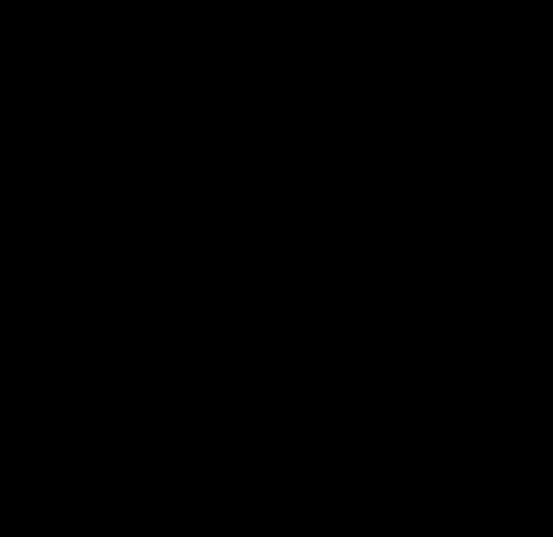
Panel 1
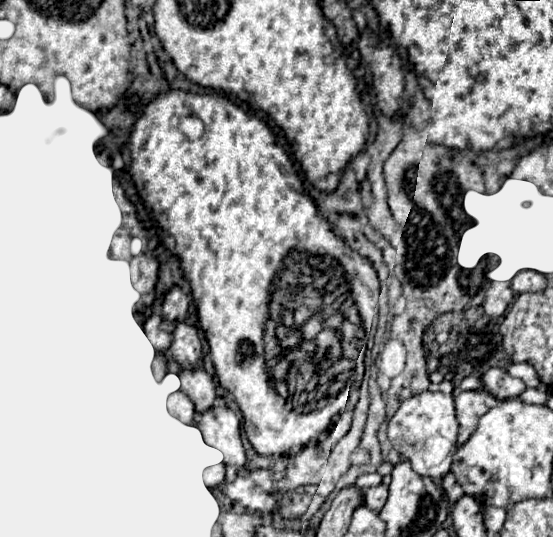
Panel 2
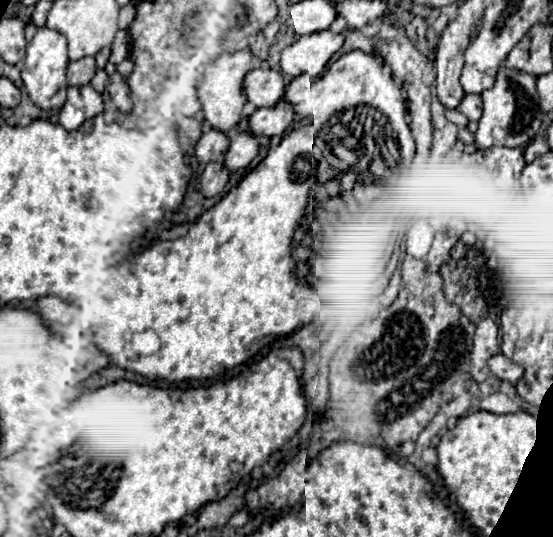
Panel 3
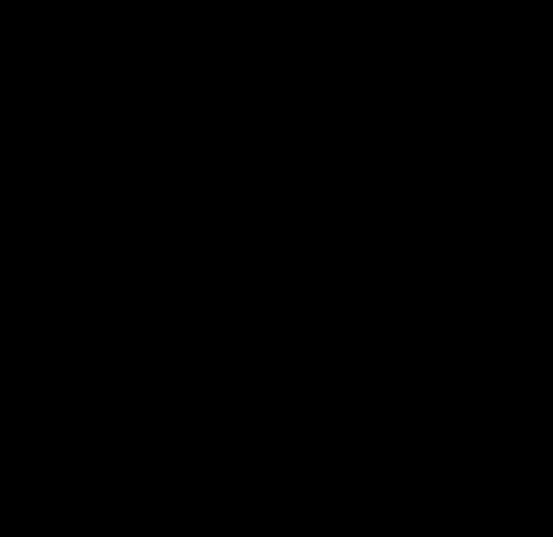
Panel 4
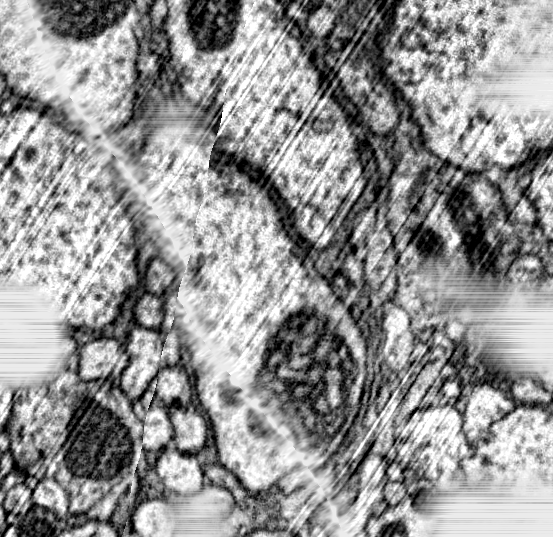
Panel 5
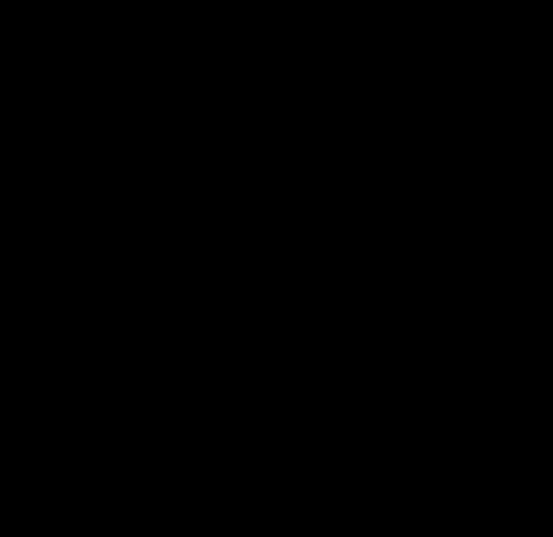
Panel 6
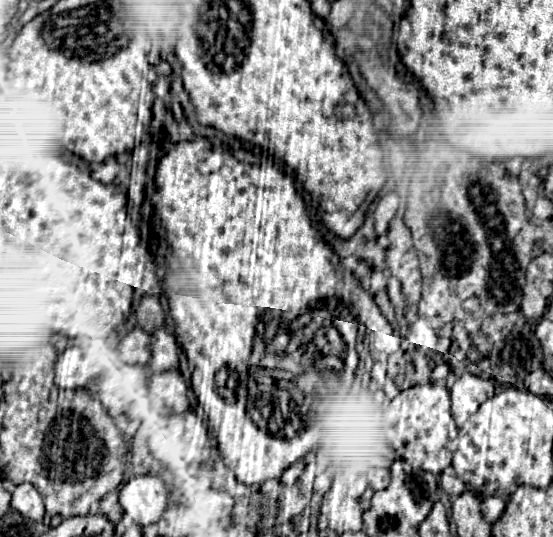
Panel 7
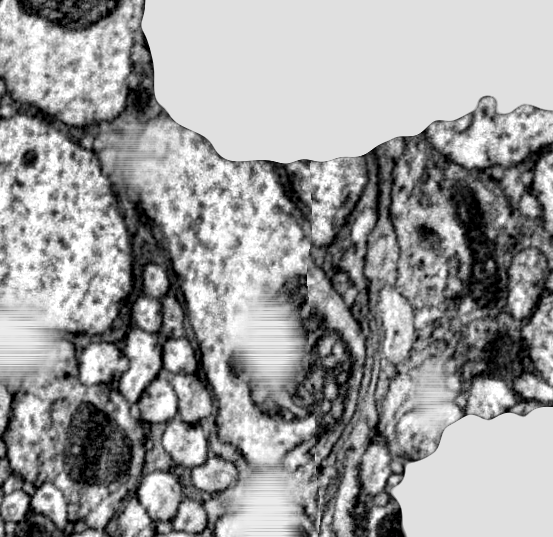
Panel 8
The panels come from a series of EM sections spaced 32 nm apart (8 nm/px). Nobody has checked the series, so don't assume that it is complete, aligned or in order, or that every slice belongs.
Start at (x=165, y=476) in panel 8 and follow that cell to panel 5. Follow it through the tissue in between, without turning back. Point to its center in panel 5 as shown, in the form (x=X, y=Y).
(x=154, y=522)

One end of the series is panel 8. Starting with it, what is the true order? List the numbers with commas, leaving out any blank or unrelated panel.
8, 5, 7, 3, 2

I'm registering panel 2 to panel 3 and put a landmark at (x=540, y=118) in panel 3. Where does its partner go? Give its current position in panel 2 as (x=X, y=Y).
(x=442, y=518)

